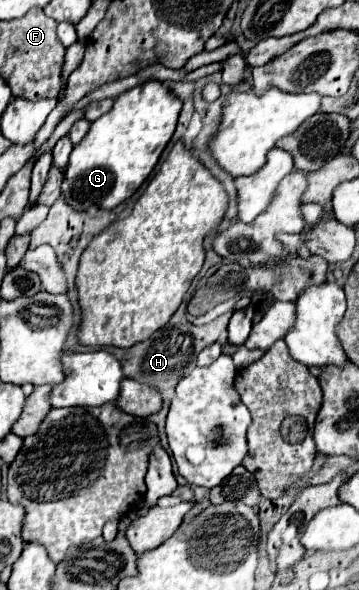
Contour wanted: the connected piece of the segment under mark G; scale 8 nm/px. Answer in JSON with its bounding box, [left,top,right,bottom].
[62,80,182,210]

